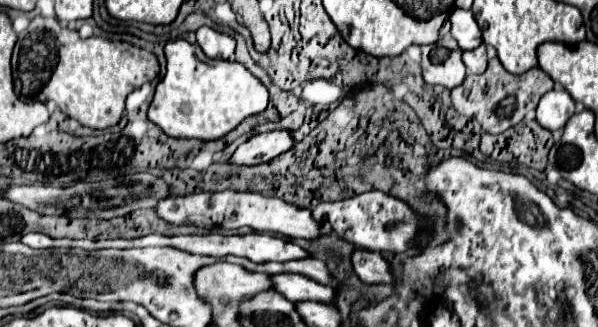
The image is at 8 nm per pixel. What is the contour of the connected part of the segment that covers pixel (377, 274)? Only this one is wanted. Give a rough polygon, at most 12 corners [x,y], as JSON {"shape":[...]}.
{"shape":[[372,251],[352,255],[364,283],[396,285],[390,263]]}

